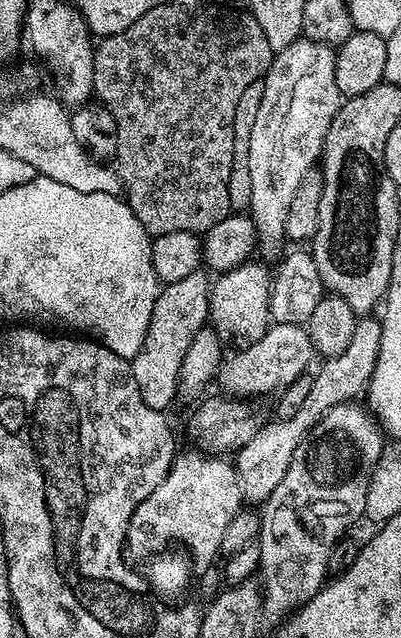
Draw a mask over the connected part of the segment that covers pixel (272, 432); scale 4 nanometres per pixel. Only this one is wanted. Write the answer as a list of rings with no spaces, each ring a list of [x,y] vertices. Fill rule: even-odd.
[[[378,318],[359,319],[356,334],[352,334],[352,342],[344,349],[344,354],[323,359],[322,369],[313,373],[311,390],[304,406],[287,420],[271,419],[263,424],[252,438],[236,453],[238,481],[242,491],[243,501],[261,505],[270,497],[272,490],[284,482],[284,474],[288,474],[288,466],[292,463],[292,454],[296,454],[296,446],[308,432],[314,429],[316,422],[328,414],[330,408],[335,408],[347,402],[354,402],[370,387],[370,379],[376,370],[376,358],[380,354],[380,338],[382,337],[382,321]]]

